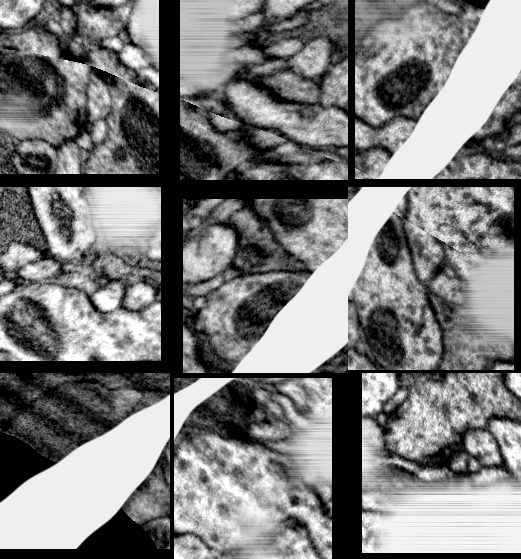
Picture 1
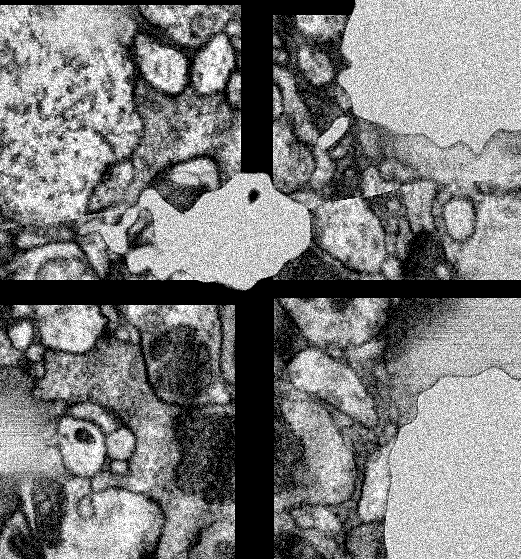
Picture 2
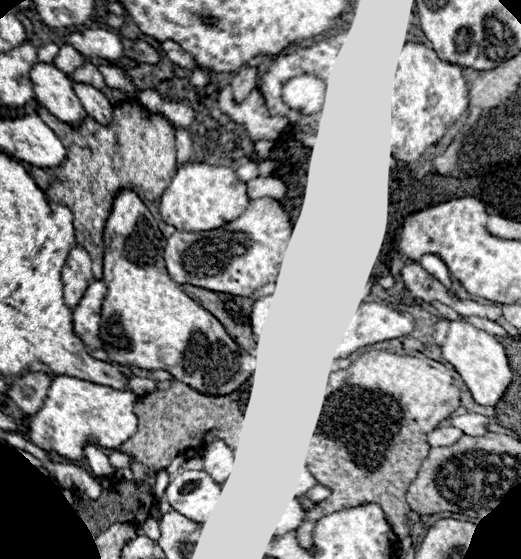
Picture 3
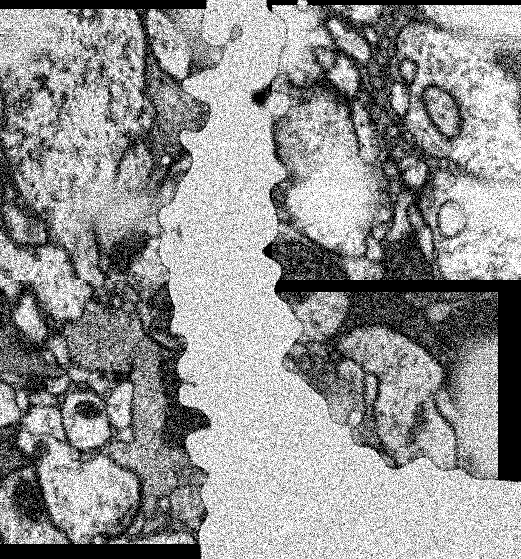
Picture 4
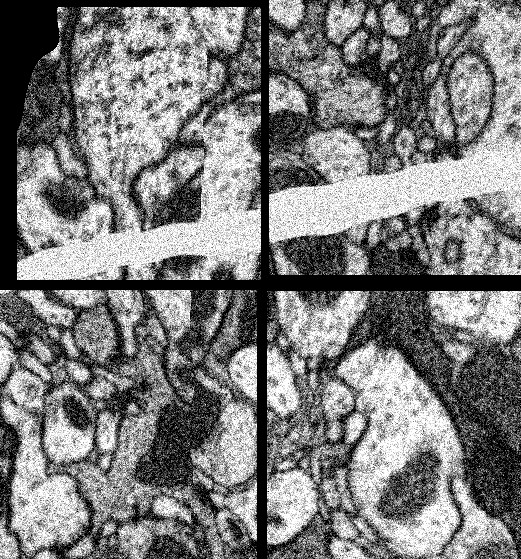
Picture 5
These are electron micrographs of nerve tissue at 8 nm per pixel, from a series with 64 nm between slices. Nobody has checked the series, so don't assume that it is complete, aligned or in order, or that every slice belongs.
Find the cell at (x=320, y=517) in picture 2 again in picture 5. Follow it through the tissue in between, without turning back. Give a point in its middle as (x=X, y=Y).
(x=232, y=530)

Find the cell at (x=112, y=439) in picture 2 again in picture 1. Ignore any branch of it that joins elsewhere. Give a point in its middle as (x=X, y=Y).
(x=134, y=57)

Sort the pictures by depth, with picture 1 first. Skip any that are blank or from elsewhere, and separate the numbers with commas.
1, 5, 4, 3, 2

